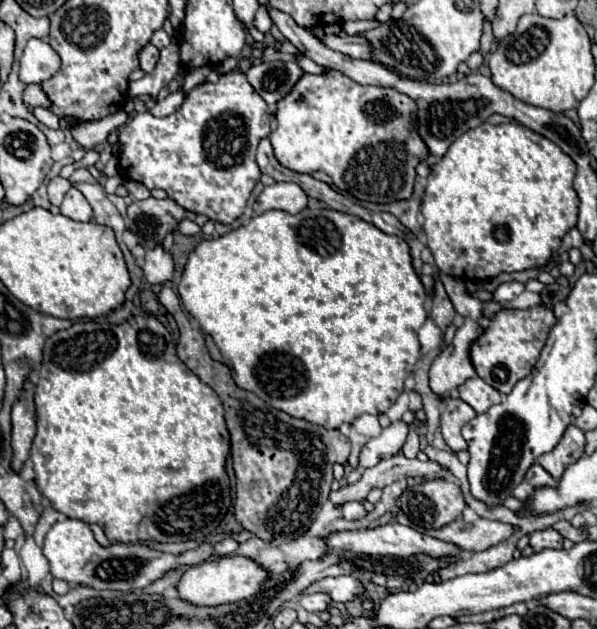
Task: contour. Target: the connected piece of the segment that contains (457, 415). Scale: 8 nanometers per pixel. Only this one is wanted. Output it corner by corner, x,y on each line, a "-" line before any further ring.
449,399
441,411
441,431
445,443
455,451
465,451
467,443
461,437
461,427
471,421
477,413
461,399

